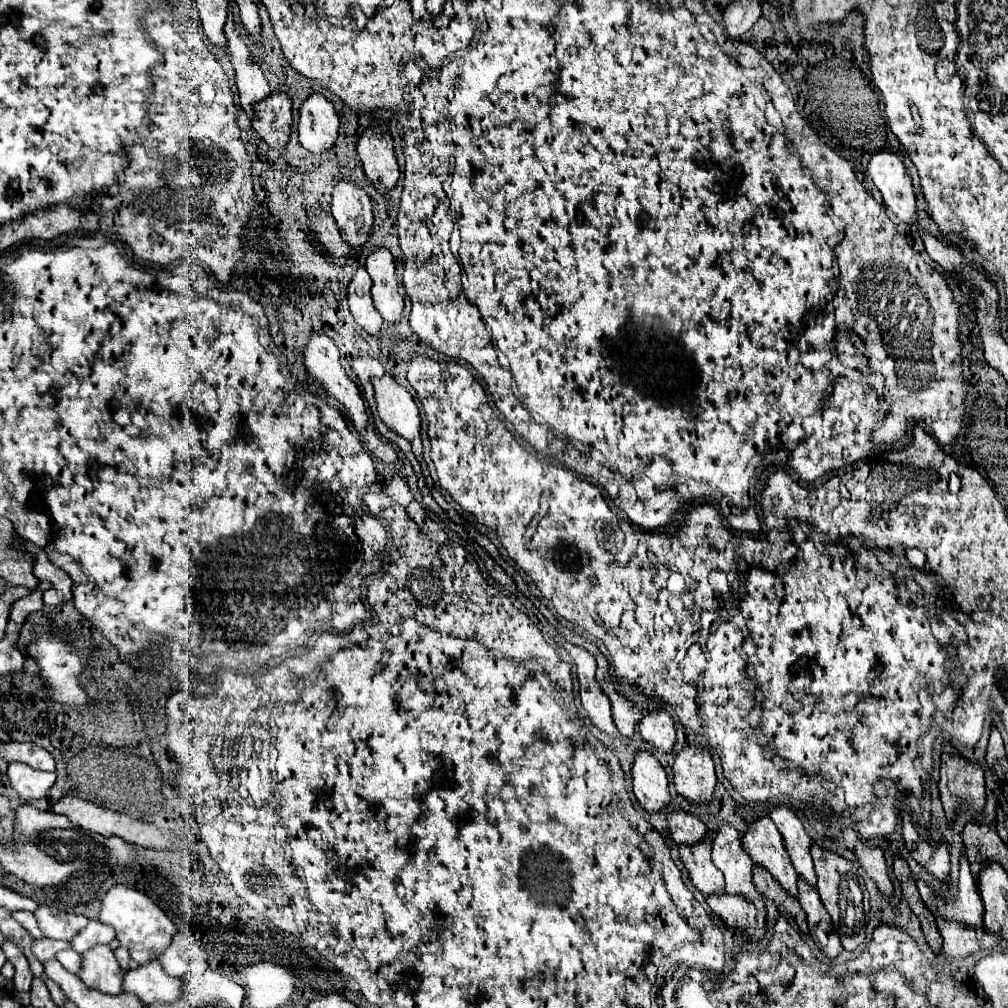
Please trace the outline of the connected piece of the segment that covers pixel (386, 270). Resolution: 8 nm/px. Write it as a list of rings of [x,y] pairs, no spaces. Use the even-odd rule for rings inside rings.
[[[378,248],[376,252],[368,254],[366,270],[374,280],[372,298],[374,306],[388,324],[396,324],[404,310],[404,298],[398,292],[398,278],[396,278],[396,264],[392,254],[386,248]]]

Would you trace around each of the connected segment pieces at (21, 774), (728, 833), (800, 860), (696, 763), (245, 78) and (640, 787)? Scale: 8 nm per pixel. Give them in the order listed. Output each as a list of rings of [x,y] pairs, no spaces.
[[[12,762],[8,766],[8,780],[22,800],[36,800],[48,796],[48,790],[52,788],[56,774],[34,770],[24,762]]]
[[[724,824],[712,840],[712,862],[726,878],[726,894],[750,900],[758,910],[766,908],[766,900],[752,884],[752,862],[744,852],[736,828]]]
[[[788,808],[772,810],[770,818],[782,834],[784,848],[786,848],[798,876],[802,876],[810,886],[816,886],[816,872],[814,872],[814,866],[812,866],[812,856],[810,856],[812,840],[804,832],[802,822]]]
[[[686,746],[674,760],[674,786],[680,796],[692,804],[714,800],[716,774],[714,762],[706,748]]]
[[[230,10],[230,18],[226,22],[226,38],[228,38],[228,54],[230,54],[230,60],[232,60],[234,70],[236,70],[236,86],[238,86],[240,108],[248,114],[248,120],[252,122],[256,118],[254,104],[268,98],[272,94],[272,90],[270,90],[262,70],[258,68],[258,64],[254,64],[254,58],[252,58],[248,46],[234,32],[232,10]]]
[[[638,752],[632,766],[634,794],[646,812],[662,812],[670,806],[668,778],[662,764],[648,752]]]

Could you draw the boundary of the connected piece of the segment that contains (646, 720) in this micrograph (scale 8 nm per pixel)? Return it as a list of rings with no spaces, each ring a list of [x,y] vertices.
[[[664,710],[646,714],[638,724],[638,732],[642,740],[650,742],[654,748],[662,752],[672,752],[676,742],[676,730],[674,730],[672,716],[666,714]]]

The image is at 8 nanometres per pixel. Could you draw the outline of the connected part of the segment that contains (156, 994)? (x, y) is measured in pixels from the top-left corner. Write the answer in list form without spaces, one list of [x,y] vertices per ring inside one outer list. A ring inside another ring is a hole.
[[[154,960],[150,964],[138,966],[134,970],[126,970],[124,974],[124,992],[132,992],[142,998],[144,1004],[152,1004],[154,1000],[172,1004],[182,994],[184,982],[180,978],[168,976],[160,962]]]

